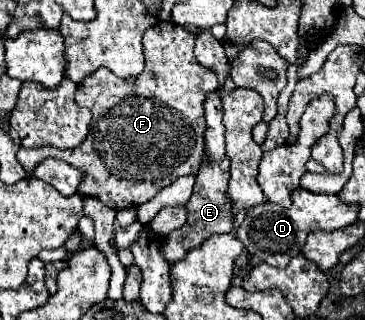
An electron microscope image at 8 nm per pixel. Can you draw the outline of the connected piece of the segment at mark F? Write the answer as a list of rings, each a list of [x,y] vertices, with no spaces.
[[[157,22],[143,36],[145,68],[137,78],[117,78],[111,70],[99,68],[89,78],[85,78],[75,92],[75,102],[93,112],[89,124],[89,134],[85,142],[73,150],[53,150],[53,148],[19,148],[17,160],[31,174],[31,170],[45,158],[59,158],[75,168],[85,170],[85,180],[79,184],[79,194],[95,196],[113,210],[137,208],[155,196],[161,188],[169,186],[173,180],[185,174],[197,174],[203,162],[203,102],[211,90],[217,90],[219,80],[213,70],[201,66],[195,60],[193,46],[195,36],[183,26],[173,22]]]

